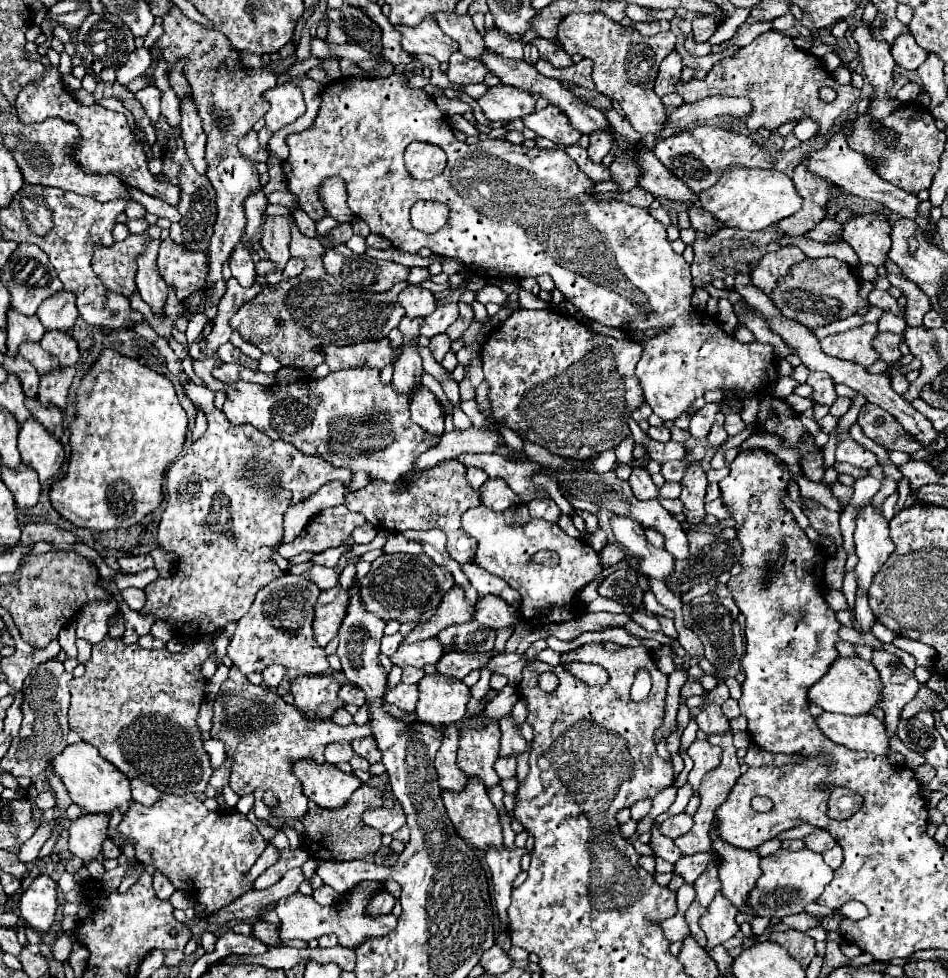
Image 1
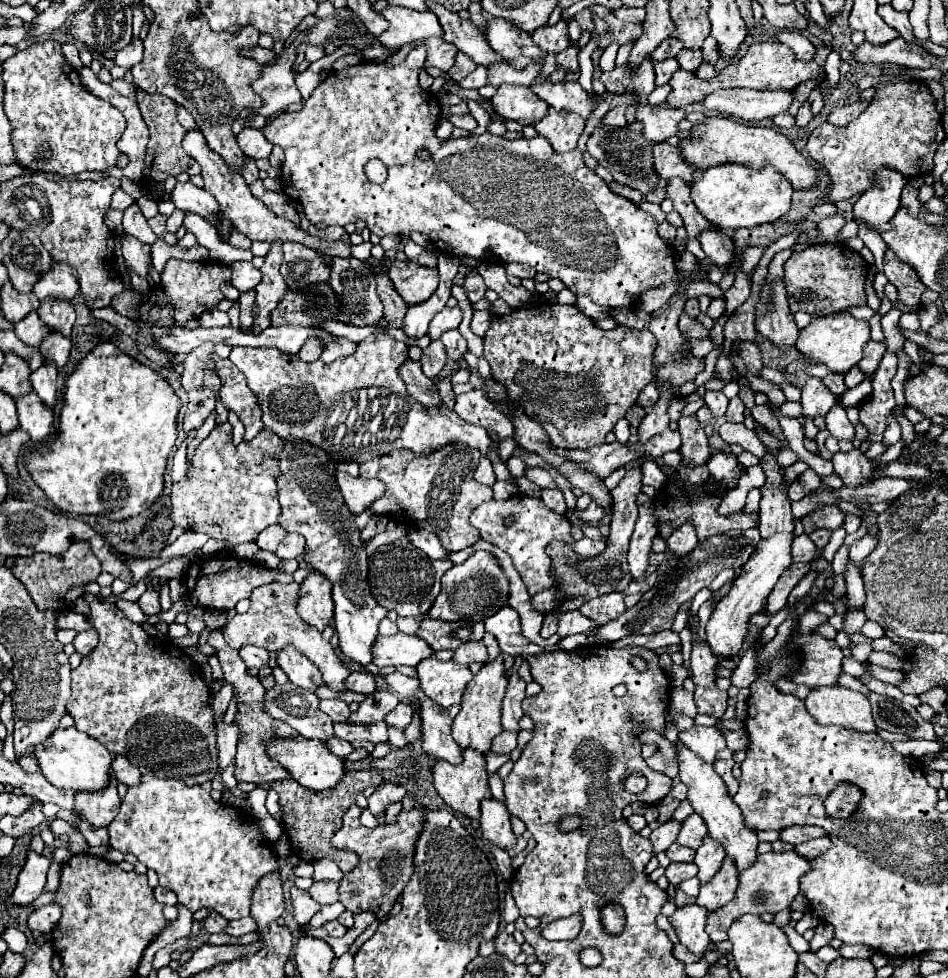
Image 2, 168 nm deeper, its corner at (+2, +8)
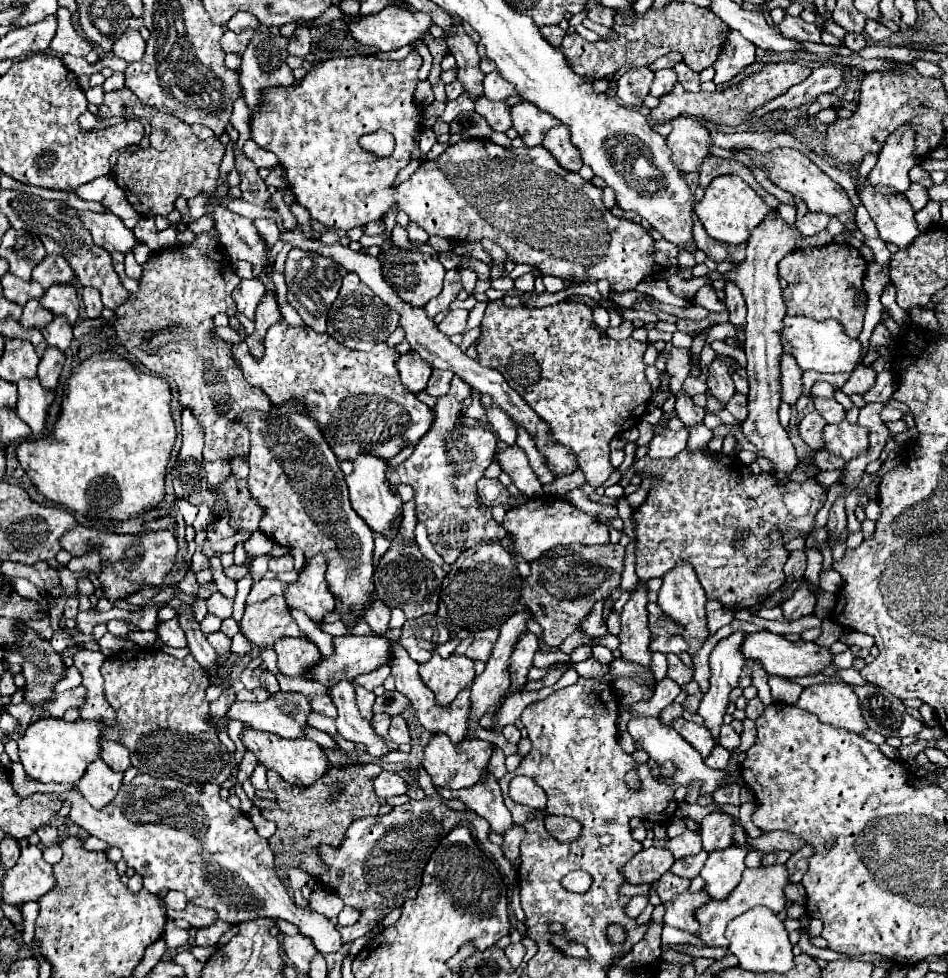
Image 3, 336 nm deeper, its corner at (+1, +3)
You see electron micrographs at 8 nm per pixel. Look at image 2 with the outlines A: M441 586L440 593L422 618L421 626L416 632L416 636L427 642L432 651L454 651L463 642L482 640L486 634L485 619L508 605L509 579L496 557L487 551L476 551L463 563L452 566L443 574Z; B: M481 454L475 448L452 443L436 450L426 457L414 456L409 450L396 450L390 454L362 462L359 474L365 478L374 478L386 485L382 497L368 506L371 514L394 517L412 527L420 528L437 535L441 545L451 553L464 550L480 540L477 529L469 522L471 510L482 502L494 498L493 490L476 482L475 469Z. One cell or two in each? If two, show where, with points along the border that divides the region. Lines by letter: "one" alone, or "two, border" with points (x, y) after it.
A: two, border (427, 614), (446, 621), (471, 620), (483, 622)
B: one

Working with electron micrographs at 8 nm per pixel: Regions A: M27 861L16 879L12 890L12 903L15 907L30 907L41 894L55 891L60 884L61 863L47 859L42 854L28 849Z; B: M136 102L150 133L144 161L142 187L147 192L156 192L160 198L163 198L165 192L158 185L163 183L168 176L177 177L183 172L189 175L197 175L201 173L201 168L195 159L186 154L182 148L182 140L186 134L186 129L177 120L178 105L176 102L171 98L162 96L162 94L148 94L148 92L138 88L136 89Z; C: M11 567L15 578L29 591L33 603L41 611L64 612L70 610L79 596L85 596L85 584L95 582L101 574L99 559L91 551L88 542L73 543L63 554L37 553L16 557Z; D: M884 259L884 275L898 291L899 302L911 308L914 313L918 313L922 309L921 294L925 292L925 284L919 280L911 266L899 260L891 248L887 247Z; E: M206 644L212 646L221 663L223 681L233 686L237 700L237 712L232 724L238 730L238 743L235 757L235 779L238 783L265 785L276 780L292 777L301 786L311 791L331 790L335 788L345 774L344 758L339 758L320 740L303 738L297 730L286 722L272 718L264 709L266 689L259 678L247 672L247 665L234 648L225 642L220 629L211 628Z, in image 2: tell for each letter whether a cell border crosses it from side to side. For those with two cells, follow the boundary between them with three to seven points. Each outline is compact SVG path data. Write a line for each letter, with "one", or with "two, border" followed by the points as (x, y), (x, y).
A: two, border (51, 862), (46, 872), (46, 883), (42, 890), (43, 892)
B: one
C: one
D: one
E: two, border (300, 735), (293, 738), (277, 737), (266, 745), (266, 751), (288, 771), (290, 776)

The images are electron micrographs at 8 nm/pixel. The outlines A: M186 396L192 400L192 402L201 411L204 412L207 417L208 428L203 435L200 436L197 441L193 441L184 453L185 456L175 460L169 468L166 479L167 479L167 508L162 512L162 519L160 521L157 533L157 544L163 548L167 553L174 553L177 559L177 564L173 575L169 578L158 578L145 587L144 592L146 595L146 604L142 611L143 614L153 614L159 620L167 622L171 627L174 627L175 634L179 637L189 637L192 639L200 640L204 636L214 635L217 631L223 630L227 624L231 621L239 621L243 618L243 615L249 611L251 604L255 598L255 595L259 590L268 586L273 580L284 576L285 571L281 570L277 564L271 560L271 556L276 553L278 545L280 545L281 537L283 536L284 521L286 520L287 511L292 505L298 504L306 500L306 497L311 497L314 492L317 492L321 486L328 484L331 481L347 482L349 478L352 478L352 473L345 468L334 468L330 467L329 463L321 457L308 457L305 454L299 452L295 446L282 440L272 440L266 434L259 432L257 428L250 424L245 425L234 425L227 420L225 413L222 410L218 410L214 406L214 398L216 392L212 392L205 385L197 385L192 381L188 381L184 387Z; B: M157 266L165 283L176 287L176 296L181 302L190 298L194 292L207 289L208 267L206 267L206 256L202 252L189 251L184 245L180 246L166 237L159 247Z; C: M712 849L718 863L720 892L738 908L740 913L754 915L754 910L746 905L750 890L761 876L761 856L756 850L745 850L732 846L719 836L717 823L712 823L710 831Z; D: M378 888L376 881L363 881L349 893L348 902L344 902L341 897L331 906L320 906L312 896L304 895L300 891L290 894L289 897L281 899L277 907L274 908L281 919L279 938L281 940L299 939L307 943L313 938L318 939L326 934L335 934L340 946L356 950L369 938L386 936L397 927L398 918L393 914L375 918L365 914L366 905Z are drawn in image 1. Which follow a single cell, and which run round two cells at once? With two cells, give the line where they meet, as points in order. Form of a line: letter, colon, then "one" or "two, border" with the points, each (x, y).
A: one
B: one
C: one
D: one

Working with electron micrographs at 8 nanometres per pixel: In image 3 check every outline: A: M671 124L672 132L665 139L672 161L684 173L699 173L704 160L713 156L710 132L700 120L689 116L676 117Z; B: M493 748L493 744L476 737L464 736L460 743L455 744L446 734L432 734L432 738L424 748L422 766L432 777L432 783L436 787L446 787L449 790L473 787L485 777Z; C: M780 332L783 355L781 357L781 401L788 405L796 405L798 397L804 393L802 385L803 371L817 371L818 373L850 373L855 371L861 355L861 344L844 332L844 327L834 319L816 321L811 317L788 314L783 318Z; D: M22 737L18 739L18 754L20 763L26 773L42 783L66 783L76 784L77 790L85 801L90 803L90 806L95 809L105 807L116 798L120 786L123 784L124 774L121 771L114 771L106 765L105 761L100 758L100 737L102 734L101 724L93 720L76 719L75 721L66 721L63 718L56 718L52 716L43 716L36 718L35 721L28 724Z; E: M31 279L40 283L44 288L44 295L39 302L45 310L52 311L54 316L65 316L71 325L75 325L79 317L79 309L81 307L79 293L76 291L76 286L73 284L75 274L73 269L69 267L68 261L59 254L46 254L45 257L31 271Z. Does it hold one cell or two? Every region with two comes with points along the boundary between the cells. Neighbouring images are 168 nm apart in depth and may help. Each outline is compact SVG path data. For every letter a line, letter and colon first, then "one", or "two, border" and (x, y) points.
A: one
B: one
C: two, border (783, 354), (791, 354), (795, 362), (803, 370)
D: two, border (99, 758), (96, 758), (87, 766), (77, 784)
E: two, border (72, 283), (55, 283), (45, 290)

